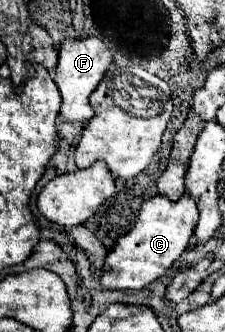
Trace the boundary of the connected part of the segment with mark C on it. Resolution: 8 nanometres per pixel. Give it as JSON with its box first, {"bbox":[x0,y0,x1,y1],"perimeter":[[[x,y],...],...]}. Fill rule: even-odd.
{"bbox":[99,194,199,290],"perimeter":[[[159,194],[149,198],[139,210],[135,228],[129,234],[121,236],[105,256],[105,264],[101,268],[101,278],[99,278],[101,288],[141,290],[153,284],[155,280],[159,280],[161,276],[165,276],[165,272],[187,248],[197,218],[199,218],[199,210],[189,196],[181,196],[177,202],[171,202],[169,198],[163,198]]]}

